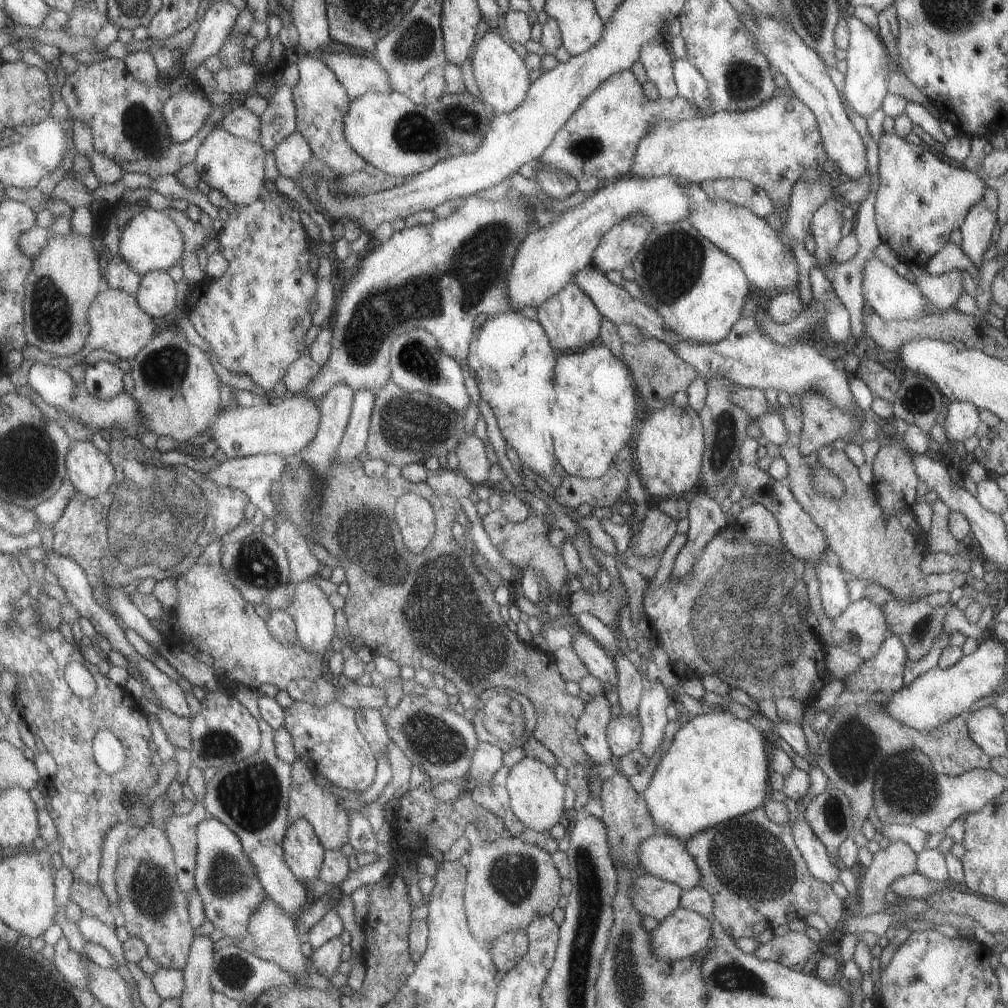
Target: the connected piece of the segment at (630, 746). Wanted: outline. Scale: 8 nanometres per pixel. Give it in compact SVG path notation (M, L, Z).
M619 714L609 719L605 734L610 753L621 758L639 746L641 726L637 716Z

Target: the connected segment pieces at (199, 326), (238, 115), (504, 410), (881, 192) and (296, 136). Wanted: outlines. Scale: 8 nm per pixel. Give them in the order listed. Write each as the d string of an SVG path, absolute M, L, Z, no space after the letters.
M270 180L265 182L261 198L253 202L252 205L231 205L228 220L224 222L221 232L217 235L219 250L227 257L229 268L227 272L225 272L225 276L219 280L207 278L201 283L198 283L191 292L187 294L186 301L183 304L188 320L205 342L209 343L212 354L219 360L220 364L233 374L241 374L241 376L245 374L245 376L249 376L255 386L259 386L259 388L263 388L263 390L267 391L279 391L281 389L281 382L283 377L288 373L289 367L307 352L308 344L305 342L305 334L307 334L307 330L313 326L311 314L309 314L309 302L311 302L311 298L316 298L315 292L319 278L317 278L316 274L312 274L309 269L309 251L314 251L314 249L310 250L309 248L312 244L303 227L303 222L299 219L300 211L299 204L283 196L281 192L277 191L275 182Z
M244 105L230 108L220 119L219 126L239 138L257 142L261 136L261 117Z
M509 311L488 316L475 330L468 358L480 398L493 412L505 444L515 450L523 466L541 477L555 474L551 396L556 356L536 320L525 317L520 311Z
M892 131L882 132L881 136L879 136L879 140L877 140L877 190L875 190L875 200L874 200L874 222L876 224L876 229L878 232L879 240L881 243L887 244L891 248L895 249L895 254L900 257L901 262L906 263L908 265L915 265L916 267L925 266L925 262L937 252L937 250L941 250L943 246L949 244L949 234L955 230L955 228L959 228L961 222L965 218L969 208L973 206L973 204L977 204L977 202L982 201L983 196L983 188L985 188L985 183L975 171L969 171L965 168L958 168L955 166L951 166L951 164L945 164L945 162L941 162L939 158L932 153L930 150L923 150L921 145L916 145L910 142L905 142L902 138L899 138Z
M299 131L290 134L277 146L273 154L278 172L292 181L304 173L305 166L314 156L308 138Z

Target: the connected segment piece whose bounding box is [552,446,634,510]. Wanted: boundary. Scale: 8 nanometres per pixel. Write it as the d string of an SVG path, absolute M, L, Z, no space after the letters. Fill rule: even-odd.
M625 446L601 476L594 479L582 479L577 475L565 476L552 498L557 504L567 508L575 508L585 502L593 508L613 510L618 505L621 491L625 490L627 476L633 466L633 451Z

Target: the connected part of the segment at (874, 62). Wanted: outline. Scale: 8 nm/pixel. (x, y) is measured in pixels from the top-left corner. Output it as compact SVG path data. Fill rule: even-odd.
M853 15L845 16L849 40L845 50L845 74L843 74L843 88L840 98L847 110L855 112L863 118L870 116L878 106L885 94L887 94L887 76L889 67L885 54L885 46L879 38L879 34L872 31Z

